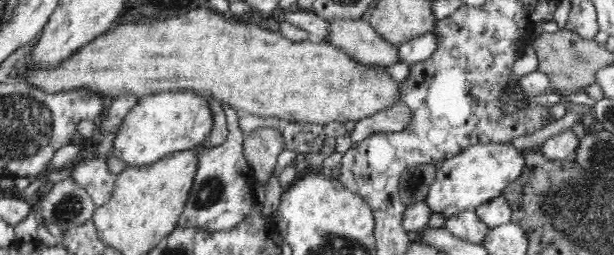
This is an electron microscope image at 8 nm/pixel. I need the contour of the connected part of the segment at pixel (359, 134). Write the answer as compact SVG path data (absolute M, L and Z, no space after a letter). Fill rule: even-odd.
M400 102L391 103L385 109L377 111L375 115L363 117L355 122L355 127L347 131L351 142L357 143L373 135L373 133L403 131L409 123L409 110Z

